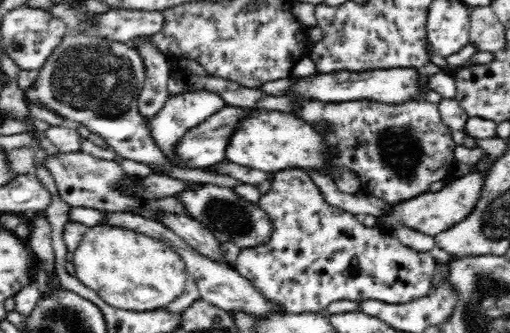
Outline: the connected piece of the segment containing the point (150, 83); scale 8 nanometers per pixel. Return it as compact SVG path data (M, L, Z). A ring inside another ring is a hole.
M148 36L136 37L130 44L142 56L145 65L145 82L140 90L137 106L146 122L150 121L171 96L168 79L174 70L172 60L158 52Z

